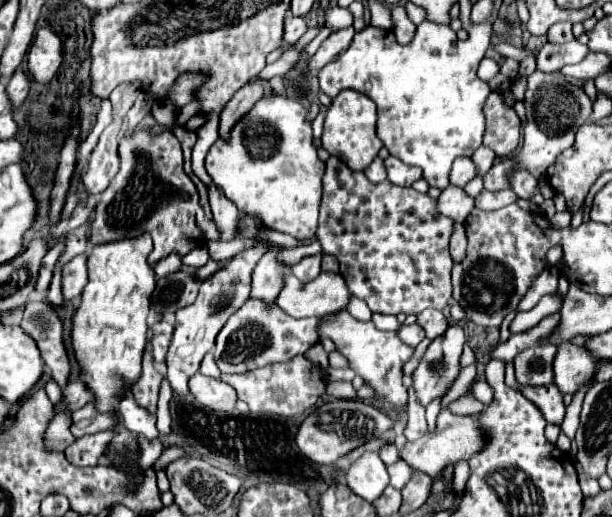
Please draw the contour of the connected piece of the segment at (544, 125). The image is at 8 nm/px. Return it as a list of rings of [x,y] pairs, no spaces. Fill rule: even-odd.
[[[534,70],[534,74],[528,76],[528,86],[526,86],[526,94],[524,94],[524,108],[526,108],[526,124],[522,128],[522,134],[524,134],[524,144],[518,152],[514,152],[512,156],[508,158],[502,158],[500,162],[496,162],[484,176],[484,188],[486,190],[506,190],[510,188],[510,174],[516,172],[516,170],[528,170],[530,174],[534,176],[544,176],[546,174],[546,168],[556,160],[556,156],[570,148],[574,144],[574,138],[576,138],[576,132],[578,128],[592,116],[592,100],[590,96],[576,84],[570,84],[564,74],[560,70],[556,72],[542,72],[542,70]]]

